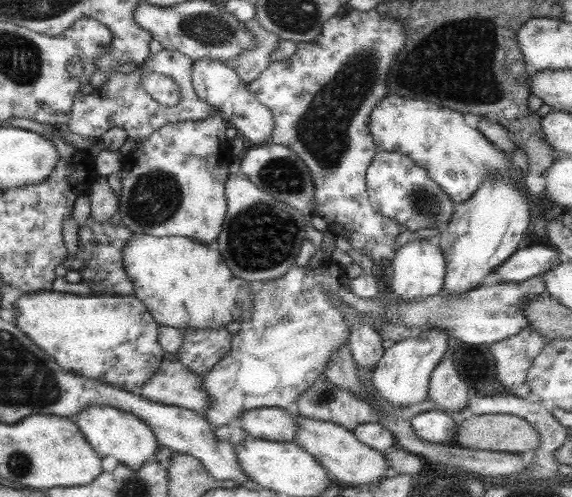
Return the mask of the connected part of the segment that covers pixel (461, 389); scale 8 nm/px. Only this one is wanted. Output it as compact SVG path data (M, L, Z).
M449 357L431 371L429 389L427 389L427 403L433 409L439 409L447 415L459 415L467 405L467 385L459 379L455 365Z

